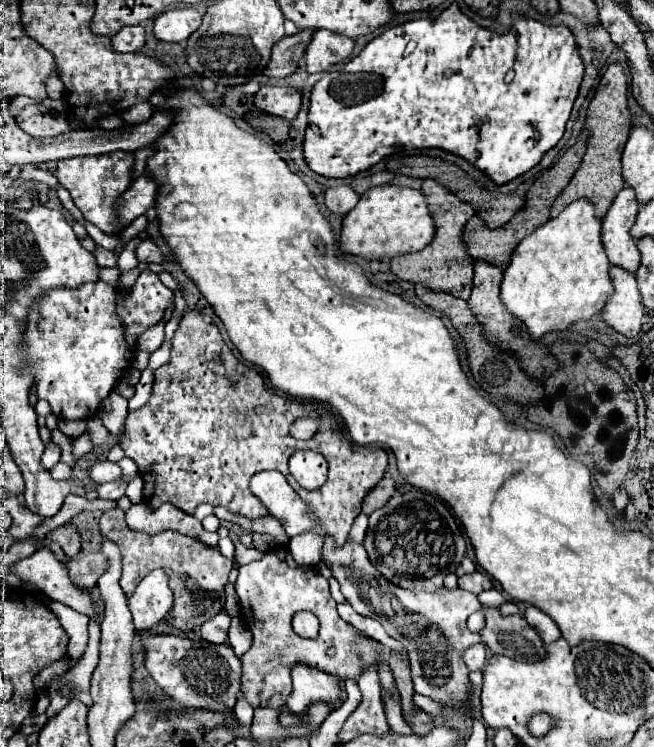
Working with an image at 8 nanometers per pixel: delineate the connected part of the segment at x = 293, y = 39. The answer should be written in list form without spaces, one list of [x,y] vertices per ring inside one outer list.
[[[303,29],[297,35],[285,35],[279,43],[275,43],[271,59],[265,67],[265,75],[269,77],[285,77],[295,73],[299,59],[305,55],[305,49],[311,41],[313,29]]]

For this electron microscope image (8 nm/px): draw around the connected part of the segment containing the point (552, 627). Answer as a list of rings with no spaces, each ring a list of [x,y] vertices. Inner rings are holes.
[[[527,605],[527,609],[525,609],[525,619],[527,619],[527,623],[539,633],[539,637],[543,639],[543,643],[549,645],[549,643],[561,639],[559,627],[553,623],[553,619],[551,619],[549,615],[545,615],[543,611],[539,611],[537,607]]]

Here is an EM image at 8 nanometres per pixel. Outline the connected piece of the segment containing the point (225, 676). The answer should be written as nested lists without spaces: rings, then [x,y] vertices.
[[[151,635],[143,637],[143,649],[147,653],[145,667],[155,683],[163,689],[167,697],[171,697],[181,707],[193,709],[209,709],[209,711],[233,711],[237,697],[241,695],[241,659],[233,653],[229,643],[197,643],[193,647],[193,639],[179,637],[179,635]]]

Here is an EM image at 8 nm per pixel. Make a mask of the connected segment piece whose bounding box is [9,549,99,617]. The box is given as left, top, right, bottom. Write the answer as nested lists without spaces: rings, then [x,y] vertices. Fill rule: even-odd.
[[[49,549],[35,551],[31,557],[25,557],[13,563],[9,571],[17,575],[23,583],[37,587],[37,591],[45,593],[49,599],[71,607],[77,613],[83,613],[89,617],[97,617],[99,613],[99,605],[93,603],[91,595],[81,593],[71,583],[65,567],[59,565],[59,561]]]

